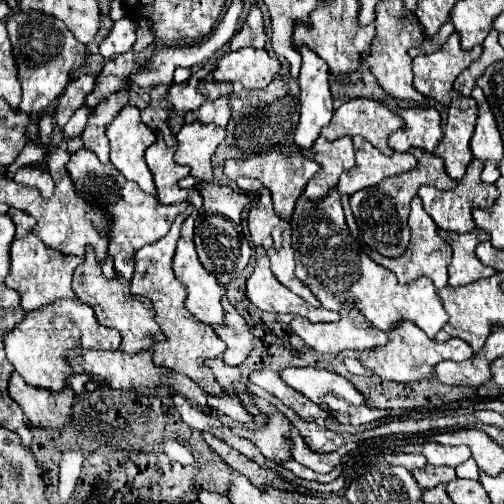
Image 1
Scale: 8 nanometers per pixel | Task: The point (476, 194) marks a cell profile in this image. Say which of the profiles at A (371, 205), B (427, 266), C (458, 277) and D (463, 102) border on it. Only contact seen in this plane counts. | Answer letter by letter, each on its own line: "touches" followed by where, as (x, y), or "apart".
A: touches (436, 187)
B: touches (426, 211)
C: touches (456, 231)
D: touches (465, 171)

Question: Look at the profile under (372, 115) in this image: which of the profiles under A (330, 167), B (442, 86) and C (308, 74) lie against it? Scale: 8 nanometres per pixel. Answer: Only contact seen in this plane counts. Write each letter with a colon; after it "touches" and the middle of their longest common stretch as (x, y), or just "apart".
A: touches (334, 139)
B: apart
C: touches (327, 123)

